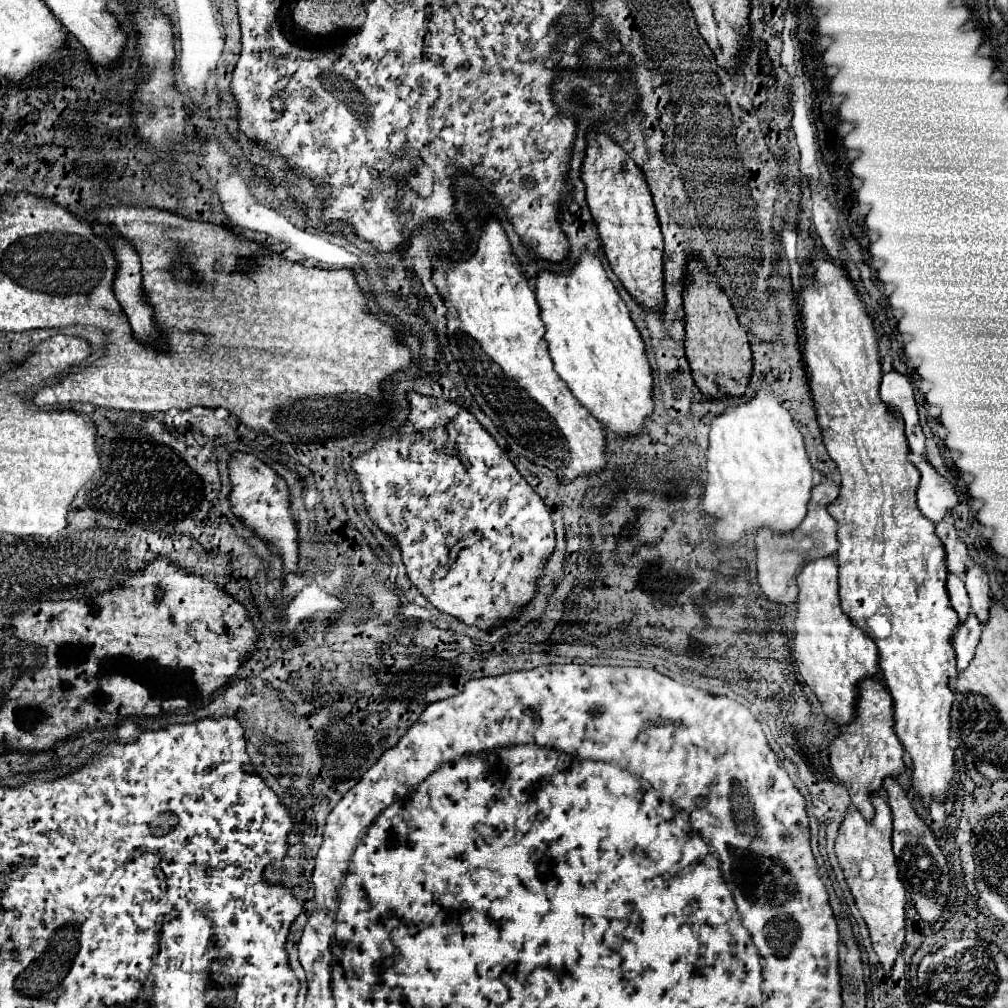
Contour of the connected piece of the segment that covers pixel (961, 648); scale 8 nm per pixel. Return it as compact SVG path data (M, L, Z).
M971 613L967 617L967 621L961 623L957 633L953 635L953 647L957 653L957 669L959 671L963 671L971 663L971 659L975 655L975 647L977 647L979 637L981 637L981 629L983 629L983 625Z

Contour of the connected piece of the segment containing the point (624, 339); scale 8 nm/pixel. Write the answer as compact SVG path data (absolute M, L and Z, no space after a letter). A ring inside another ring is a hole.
M585 251L579 263L569 275L553 275L549 271L539 273L537 281L537 301L541 307L541 321L545 323L545 339L549 343L549 353L555 363L557 375L569 385L571 393L579 399L585 409L597 417L609 431L619 437L635 437L645 429L645 419L653 415L653 375L647 359L645 343L629 317L629 309L615 291L601 261L593 253Z

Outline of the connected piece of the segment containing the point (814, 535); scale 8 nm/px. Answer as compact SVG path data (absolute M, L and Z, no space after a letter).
M825 479L813 489L813 497L809 501L809 513L807 513L805 521L797 527L797 531L793 531L793 533L773 533L769 529L761 529L755 535L757 571L759 571L757 579L759 579L761 591L767 595L769 601L783 603L783 605L795 603L797 595L799 595L795 579L797 579L801 567L807 561L813 561L817 557L829 557L829 555L837 553L837 547L839 547L839 543L837 543L837 523L827 511L827 505L833 503L837 497L839 497L839 485Z

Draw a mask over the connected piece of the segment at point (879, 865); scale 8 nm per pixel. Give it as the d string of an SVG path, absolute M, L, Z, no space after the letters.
M873 795L871 803L875 807L875 817L871 821L865 821L855 807L849 807L847 817L839 829L835 853L843 867L847 885L855 897L857 909L869 927L873 949L879 955L881 967L885 969L887 975L891 975L893 963L897 955L903 951L903 943L905 943L907 899L905 899L905 887L899 879L899 869L897 869L897 861L893 855L893 847L891 847L893 817L891 817L889 805L879 795Z

